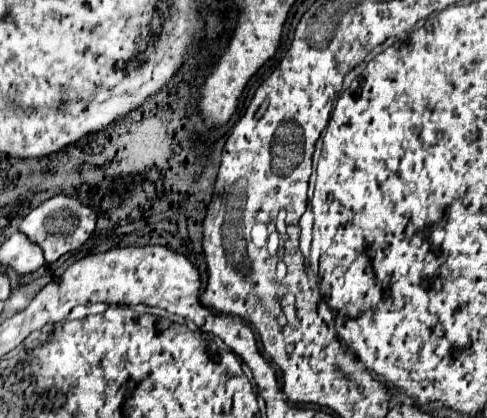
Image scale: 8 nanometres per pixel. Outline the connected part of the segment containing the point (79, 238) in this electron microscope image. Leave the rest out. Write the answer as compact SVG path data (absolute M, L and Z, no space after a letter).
M54 196L46 202L42 202L38 208L34 208L20 224L20 232L24 232L32 242L40 244L44 250L46 262L56 262L62 254L76 250L82 246L96 226L96 212L82 206L76 198L70 196Z

